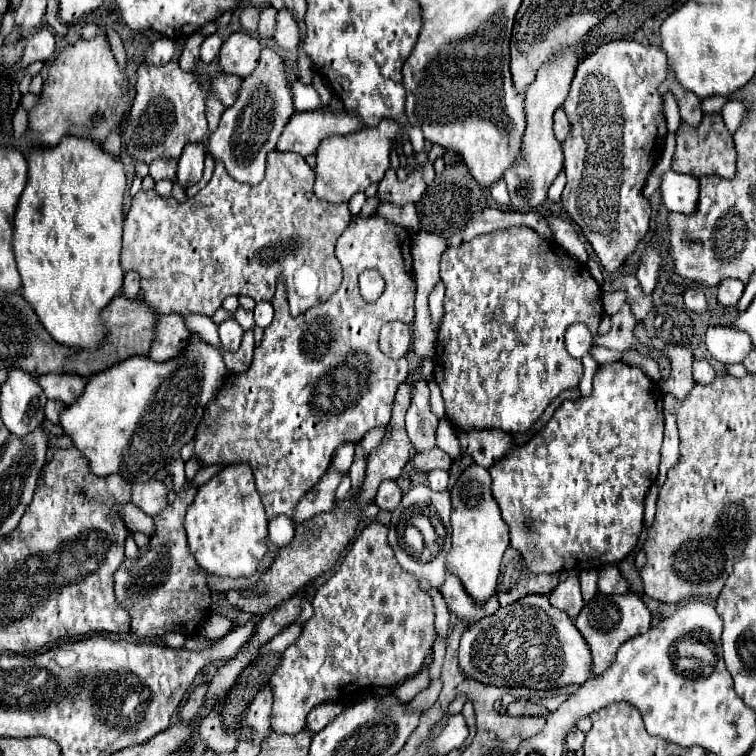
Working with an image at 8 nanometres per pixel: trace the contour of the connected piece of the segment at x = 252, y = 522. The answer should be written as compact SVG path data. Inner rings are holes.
M245 462L229 464L219 474L215 474L207 484L199 486L195 500L185 516L185 530L187 530L191 554L195 556L197 564L209 574L225 576L225 578L243 578L255 574L259 570L259 562L269 552L269 540L267 540L267 516L259 492L255 488L251 466Z

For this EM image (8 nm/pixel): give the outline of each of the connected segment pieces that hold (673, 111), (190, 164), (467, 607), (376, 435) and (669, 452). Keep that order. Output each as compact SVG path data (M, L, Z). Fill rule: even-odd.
M671 92L663 95L663 105L667 128L669 128L669 130L678 130L681 119L680 114L678 113L676 98Z
M187 144L177 168L177 182L183 188L189 188L191 184L201 180L203 174L203 160L205 160L205 146L203 144Z
M447 572L445 582L441 584L439 592L441 592L441 596L443 596L447 608L449 608L455 616L459 616L459 618L463 618L463 620L467 620L467 622L477 622L479 618L485 616L483 606L477 606L475 602L471 602L471 598L465 594L465 590L463 590L459 578L455 578L453 574Z
M377 428L377 430L369 432L367 436L363 436L363 440L361 440L363 450L365 450L365 452L371 452L371 450L377 446L377 442L383 438L383 434L385 434L385 428Z
M665 412L665 440L661 448L661 466L659 466L659 476L657 484L663 486L667 470L679 460L679 436L677 436L677 422L675 414Z

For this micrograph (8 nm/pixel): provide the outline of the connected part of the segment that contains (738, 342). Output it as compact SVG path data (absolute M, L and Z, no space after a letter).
M709 326L705 334L707 350L721 364L743 362L743 358L755 348L749 334L733 326Z

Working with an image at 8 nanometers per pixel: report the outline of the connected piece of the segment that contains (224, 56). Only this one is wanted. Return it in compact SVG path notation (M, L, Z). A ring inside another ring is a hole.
M233 32L221 46L219 66L227 74L247 78L259 64L261 42L249 32Z

